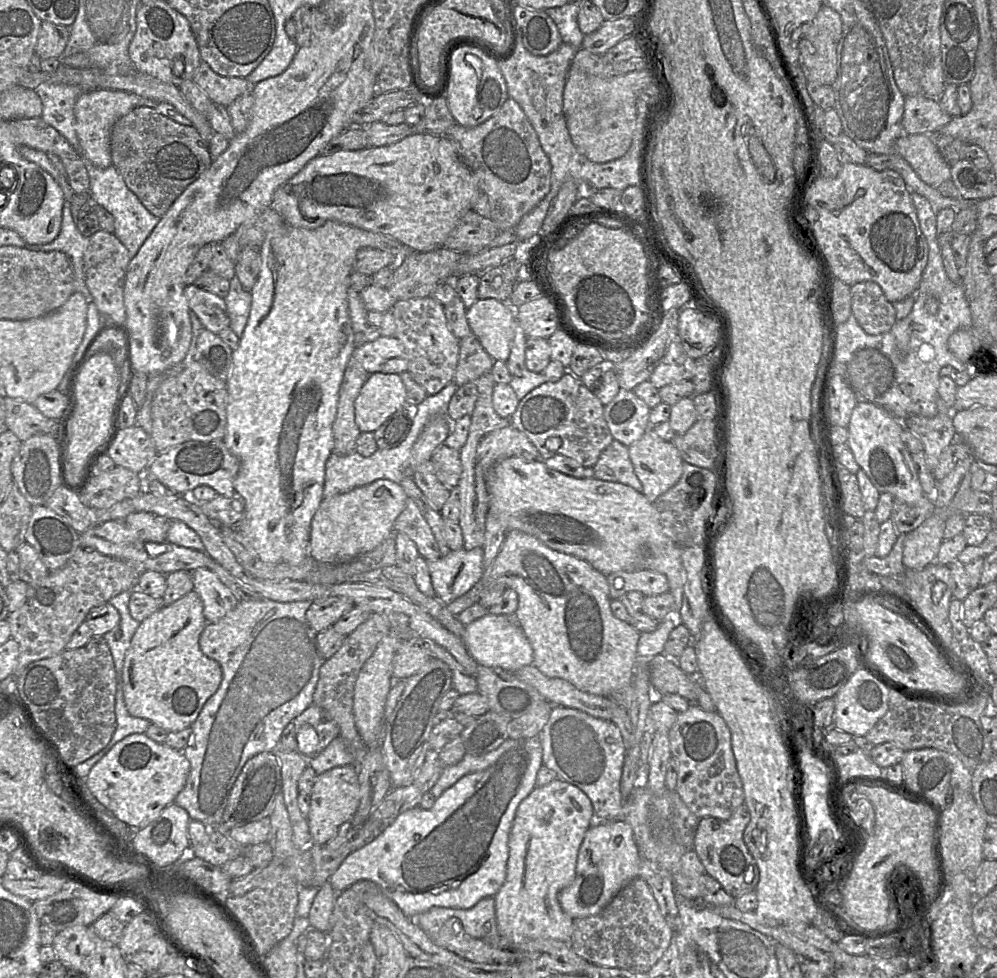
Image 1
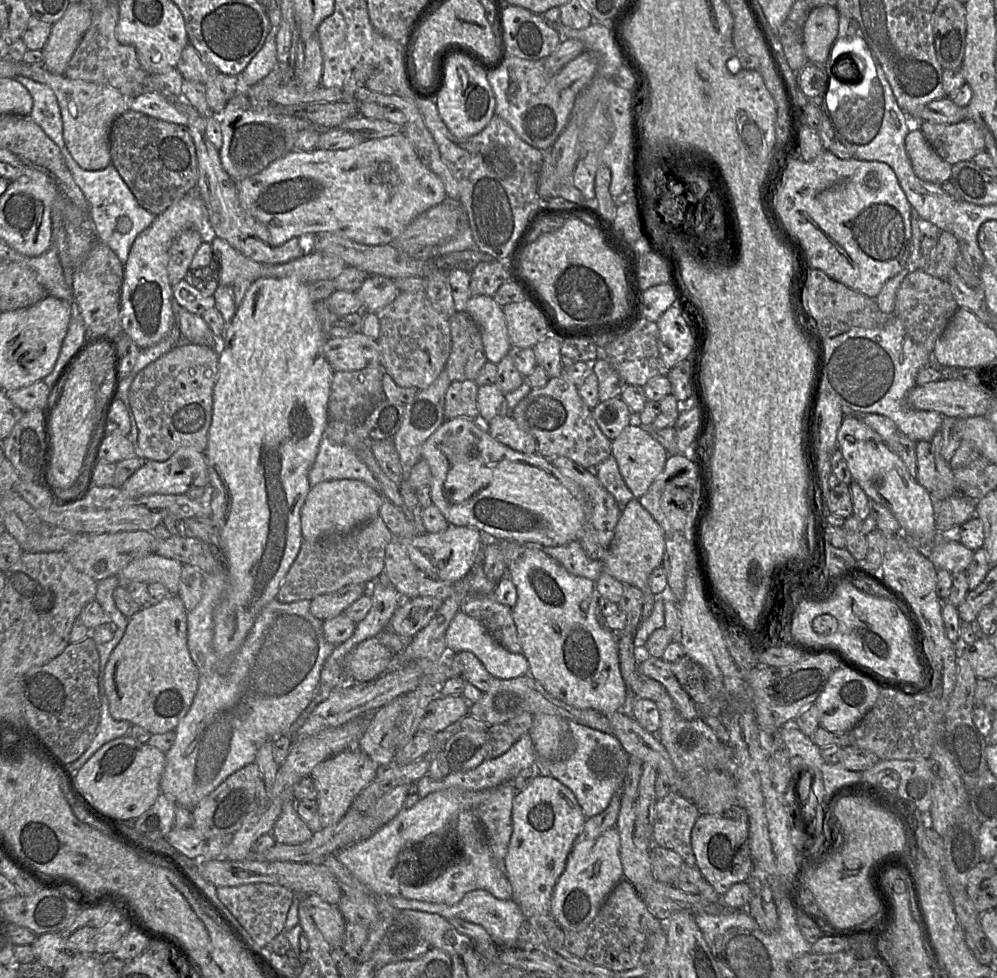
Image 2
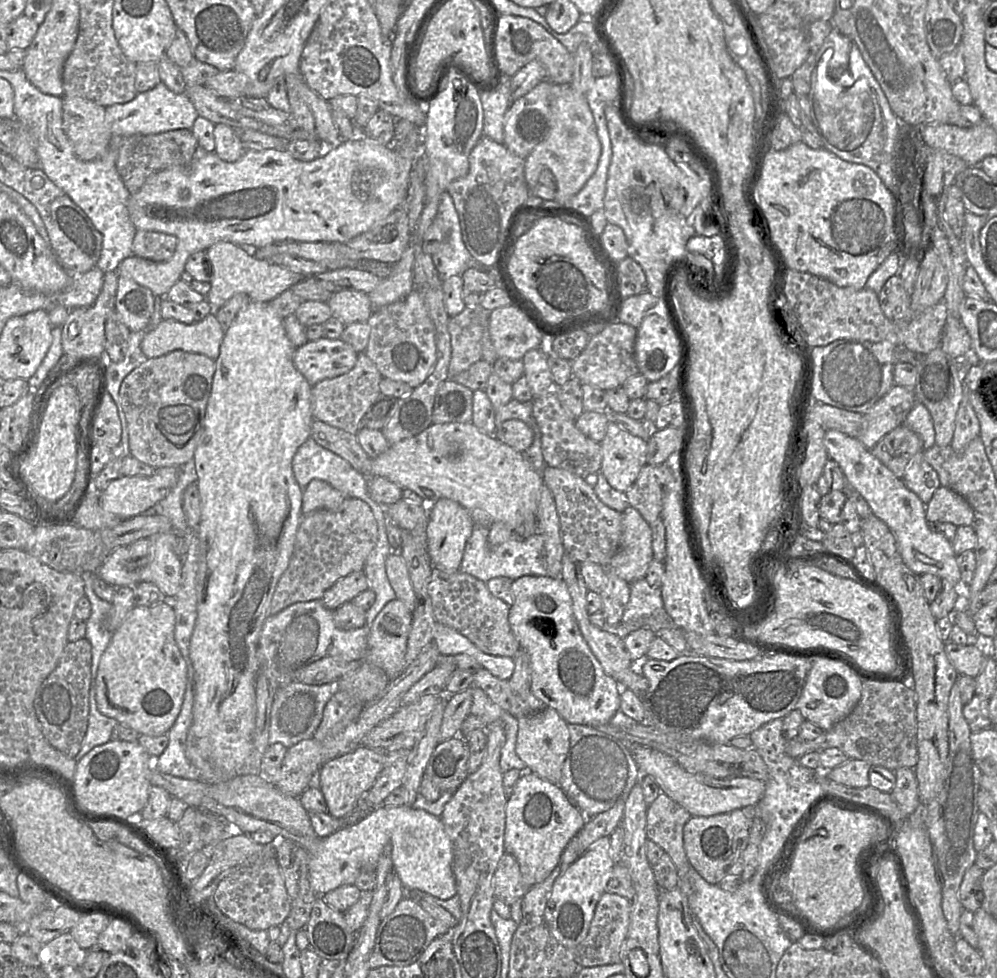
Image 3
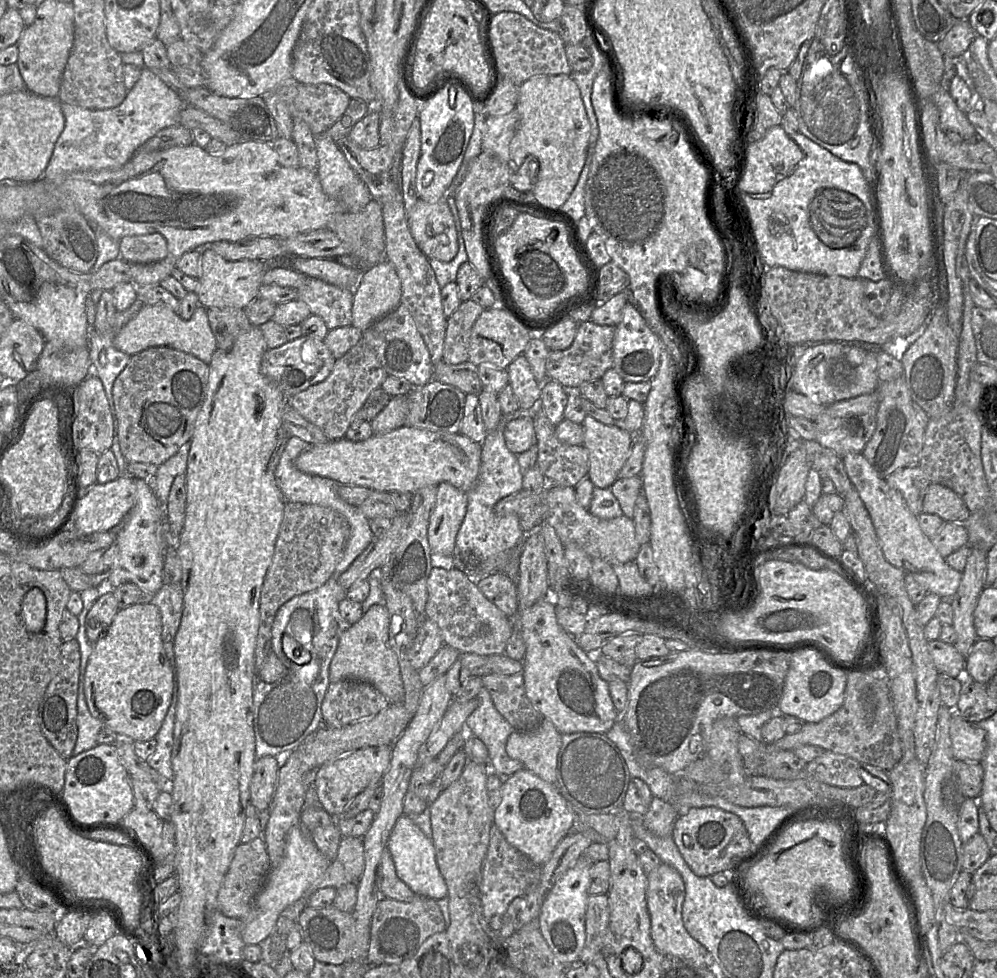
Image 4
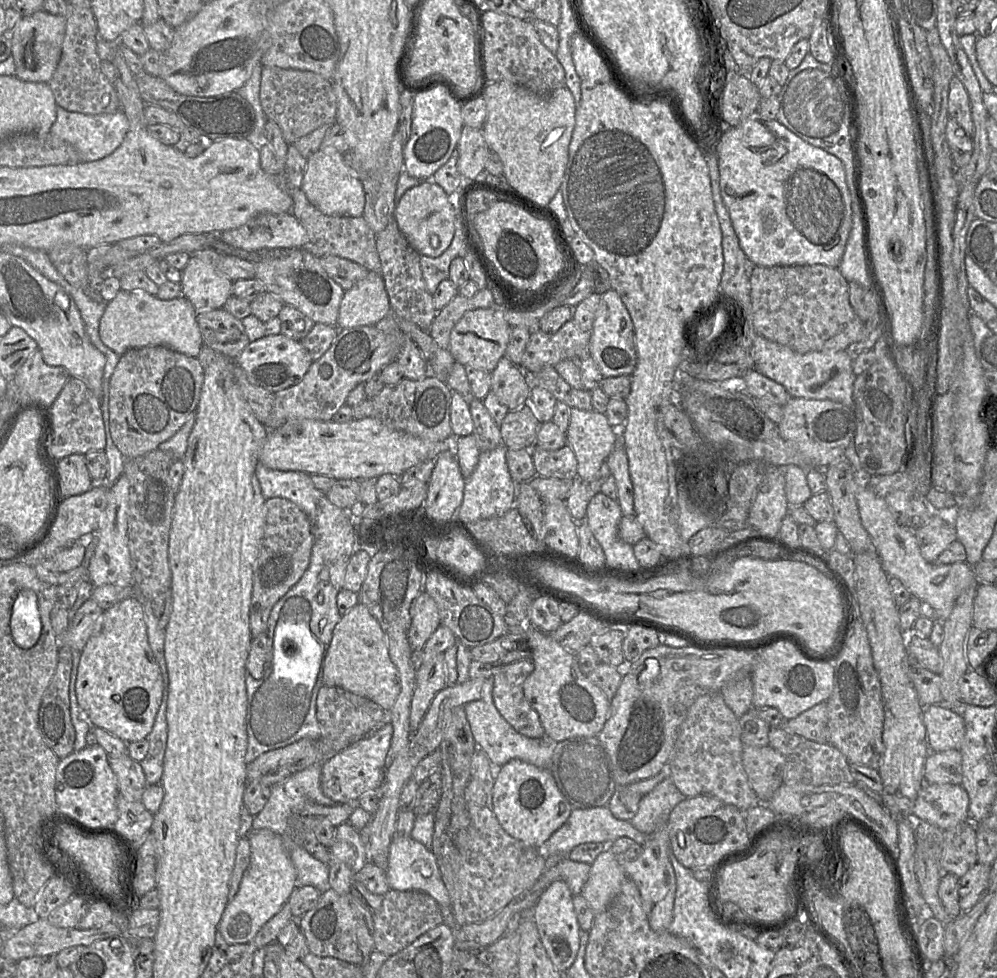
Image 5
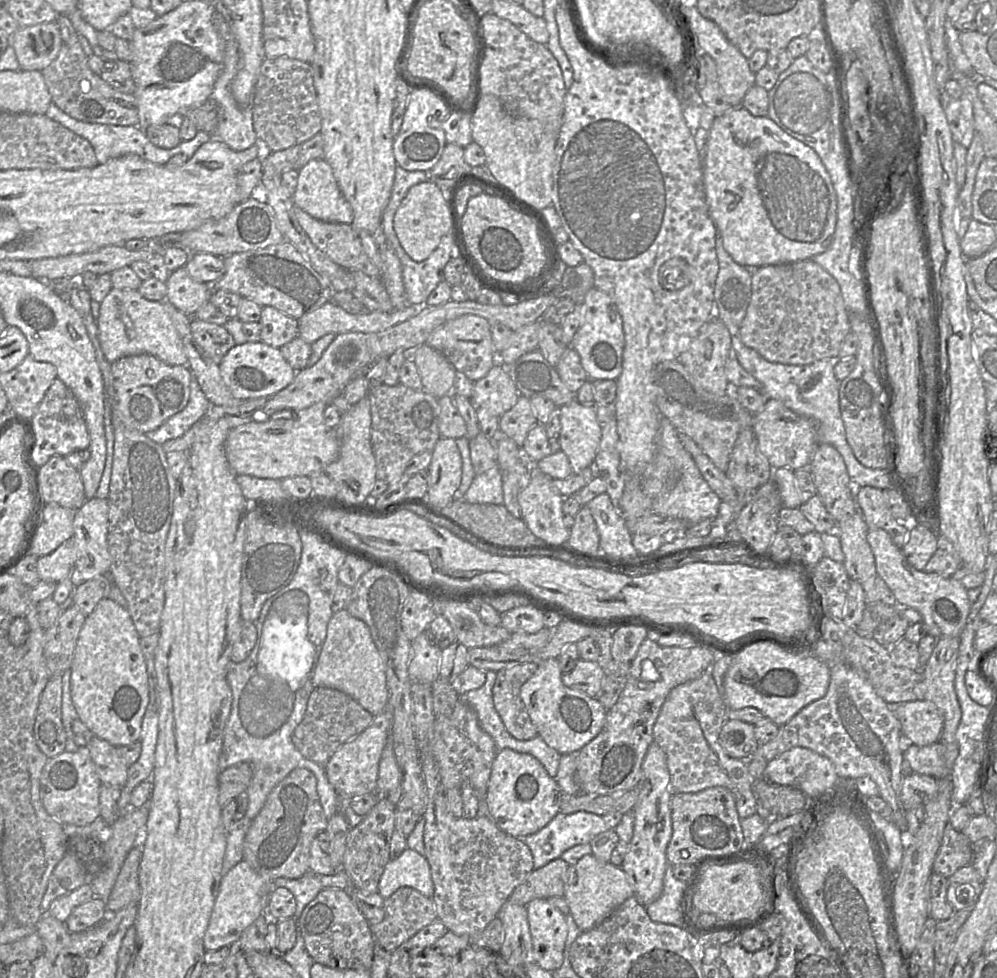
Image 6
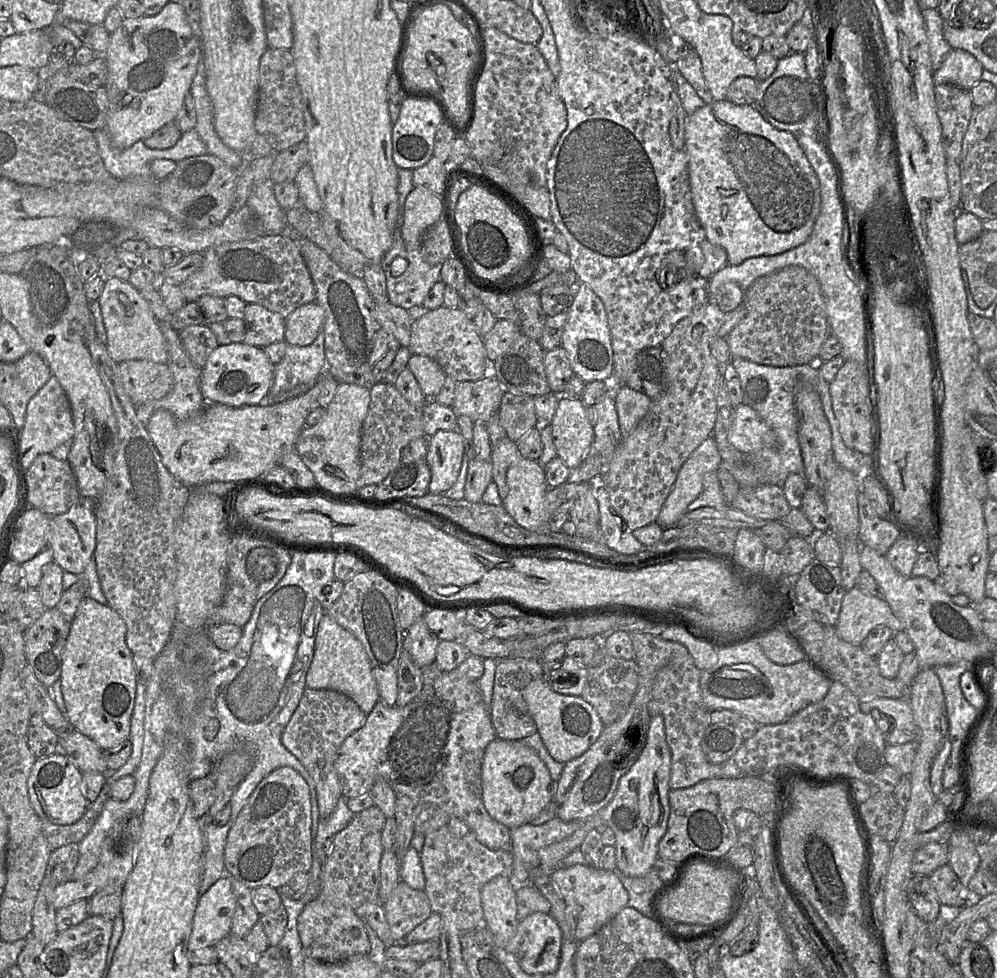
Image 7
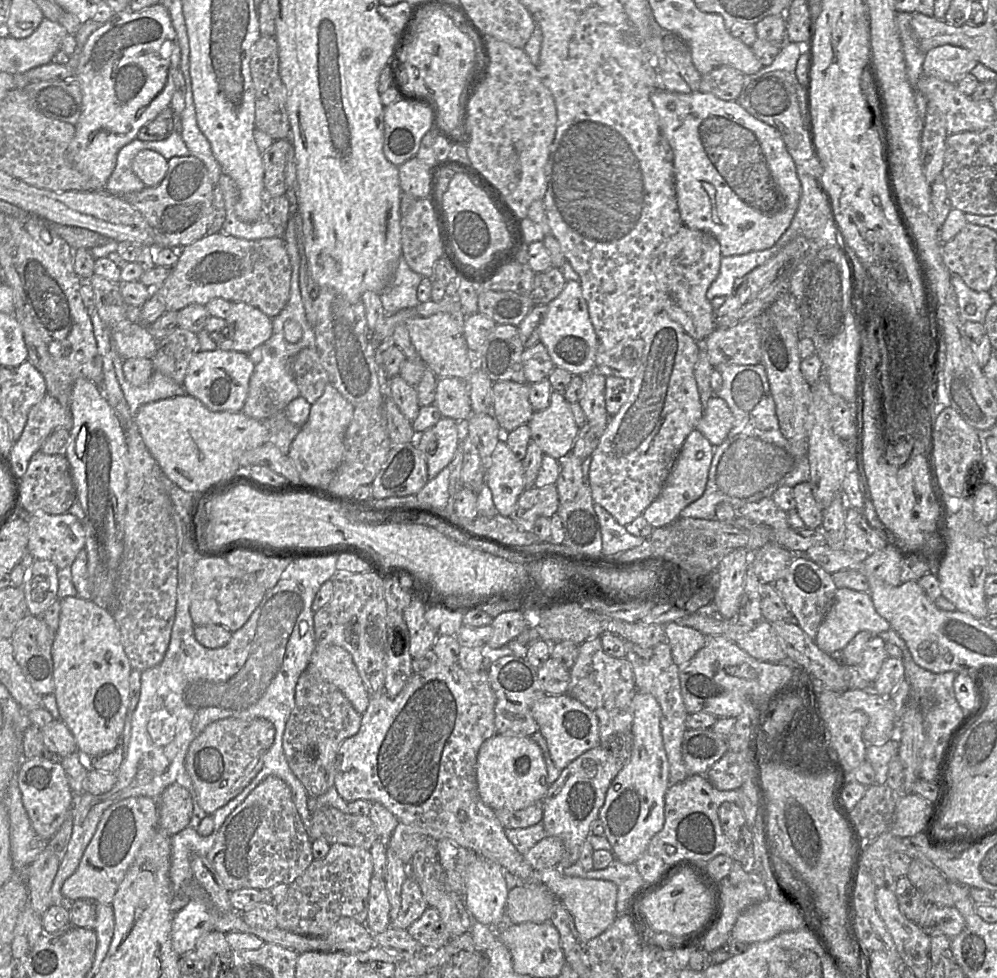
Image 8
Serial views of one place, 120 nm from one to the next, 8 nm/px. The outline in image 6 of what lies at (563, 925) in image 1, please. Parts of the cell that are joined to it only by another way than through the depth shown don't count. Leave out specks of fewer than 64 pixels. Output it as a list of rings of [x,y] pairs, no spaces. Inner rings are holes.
[[[509,748],[497,751],[487,785],[490,818],[506,834],[525,838],[545,827],[558,813],[561,790],[533,756]]]

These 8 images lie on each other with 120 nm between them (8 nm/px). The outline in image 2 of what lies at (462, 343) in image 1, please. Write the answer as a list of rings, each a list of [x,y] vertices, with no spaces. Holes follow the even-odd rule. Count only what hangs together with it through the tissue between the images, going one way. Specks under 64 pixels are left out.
[[[456,312],[448,321],[452,338],[451,353],[446,364],[448,377],[451,382],[474,380],[488,361],[480,327],[466,312]]]

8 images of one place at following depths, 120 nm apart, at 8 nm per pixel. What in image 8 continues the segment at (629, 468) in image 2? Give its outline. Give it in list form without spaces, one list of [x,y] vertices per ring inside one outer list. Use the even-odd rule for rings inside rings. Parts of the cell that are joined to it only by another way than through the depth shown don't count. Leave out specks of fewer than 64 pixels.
[[[555,390],[550,395],[549,406],[534,411],[527,425],[531,441],[539,446],[543,454],[555,459],[572,452],[580,428],[574,420],[570,403]]]

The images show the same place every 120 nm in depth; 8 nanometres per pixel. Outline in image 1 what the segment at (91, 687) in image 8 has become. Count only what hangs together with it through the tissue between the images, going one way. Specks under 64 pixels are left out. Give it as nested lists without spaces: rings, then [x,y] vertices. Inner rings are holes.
[[[194,590],[172,604],[163,606],[140,622],[119,673],[119,685],[124,695],[125,706],[131,716],[144,718],[168,732],[179,731],[192,725],[222,680],[219,663],[207,657],[199,646],[199,638],[206,623],[202,600]]]

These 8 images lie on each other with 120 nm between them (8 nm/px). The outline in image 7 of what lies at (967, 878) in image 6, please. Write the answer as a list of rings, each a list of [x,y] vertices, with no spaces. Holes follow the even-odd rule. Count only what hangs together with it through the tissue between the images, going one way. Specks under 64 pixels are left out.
[[[950,865],[937,868],[929,875],[930,882],[941,904],[964,907],[965,901],[961,897],[964,887]]]

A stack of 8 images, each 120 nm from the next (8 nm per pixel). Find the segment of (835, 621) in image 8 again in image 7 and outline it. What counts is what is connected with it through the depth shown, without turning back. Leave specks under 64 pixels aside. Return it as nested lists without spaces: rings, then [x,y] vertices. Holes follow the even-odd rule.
[[[856,586],[846,591],[835,624],[839,638],[852,645],[860,645],[869,632],[879,625],[887,626],[894,632],[904,630],[885,600]]]

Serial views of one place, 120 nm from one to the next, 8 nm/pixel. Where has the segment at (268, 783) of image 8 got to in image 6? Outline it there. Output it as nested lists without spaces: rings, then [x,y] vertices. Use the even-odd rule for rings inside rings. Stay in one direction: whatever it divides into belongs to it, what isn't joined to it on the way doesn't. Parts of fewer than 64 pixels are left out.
[[[295,768],[272,789],[251,822],[243,841],[243,860],[271,883],[278,878],[300,878],[310,870],[311,843],[326,829],[328,820],[319,800],[315,775]]]

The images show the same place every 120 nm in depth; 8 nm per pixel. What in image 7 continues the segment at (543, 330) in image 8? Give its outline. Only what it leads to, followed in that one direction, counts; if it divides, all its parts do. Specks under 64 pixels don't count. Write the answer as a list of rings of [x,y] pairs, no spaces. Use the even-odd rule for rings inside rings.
[[[580,282],[567,313],[561,347],[568,354],[574,374],[585,382],[600,380],[611,383],[614,375],[614,354],[608,318],[602,300],[587,284]]]

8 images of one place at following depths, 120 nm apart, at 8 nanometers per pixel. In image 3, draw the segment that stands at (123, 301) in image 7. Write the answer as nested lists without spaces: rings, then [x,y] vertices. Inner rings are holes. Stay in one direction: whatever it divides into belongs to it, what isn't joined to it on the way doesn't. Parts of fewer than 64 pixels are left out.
[[[214,313],[192,324],[162,319],[145,334],[140,347],[147,358],[180,349],[203,354],[216,360],[224,333]]]

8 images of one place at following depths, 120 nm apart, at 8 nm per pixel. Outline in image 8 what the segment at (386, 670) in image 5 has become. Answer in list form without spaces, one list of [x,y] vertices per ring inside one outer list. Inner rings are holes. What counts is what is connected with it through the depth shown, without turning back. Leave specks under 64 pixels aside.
[[[316,645],[306,669],[313,677],[335,685],[350,701],[355,710],[363,714],[370,701],[352,656],[336,645]]]

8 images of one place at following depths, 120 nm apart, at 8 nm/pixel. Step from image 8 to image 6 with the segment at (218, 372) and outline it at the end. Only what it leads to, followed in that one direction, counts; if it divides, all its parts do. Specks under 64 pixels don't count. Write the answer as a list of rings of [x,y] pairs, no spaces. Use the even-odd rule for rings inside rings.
[[[261,341],[235,345],[222,358],[219,368],[224,383],[237,400],[276,394],[288,387],[297,373],[283,357],[279,348],[274,348]]]

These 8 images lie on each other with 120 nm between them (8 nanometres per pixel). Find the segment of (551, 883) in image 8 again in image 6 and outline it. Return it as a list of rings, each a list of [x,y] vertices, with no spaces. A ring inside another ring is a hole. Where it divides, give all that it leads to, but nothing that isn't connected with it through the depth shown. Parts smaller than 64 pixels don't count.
[[[593,854],[570,865],[565,877],[564,895],[570,914],[581,932],[602,923],[618,906],[634,895],[626,874],[619,866],[600,862]]]

